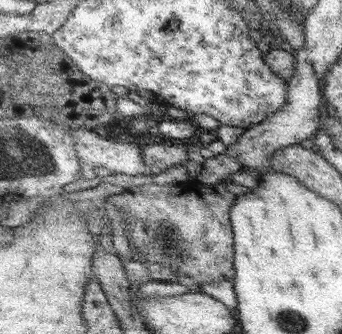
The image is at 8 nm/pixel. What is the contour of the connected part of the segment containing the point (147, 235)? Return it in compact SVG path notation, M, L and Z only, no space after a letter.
M185 182L179 185L143 185L133 187L118 195L110 196L110 202L119 207L120 215L124 219L124 230L130 247L138 249L133 259L144 264L152 281L176 281L174 269L191 277L194 285L212 283L222 280L232 281L237 274L235 268L235 239L231 217L232 206L237 201L237 196L228 191L222 184L204 186L202 183Z

